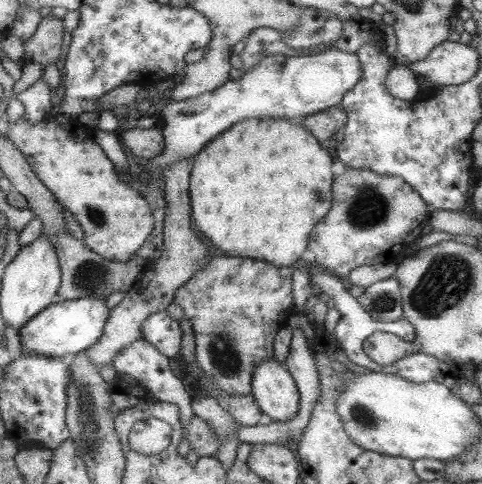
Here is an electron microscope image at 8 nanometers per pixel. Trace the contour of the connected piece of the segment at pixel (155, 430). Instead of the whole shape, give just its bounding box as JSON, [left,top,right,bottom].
[130,418,173,456]

